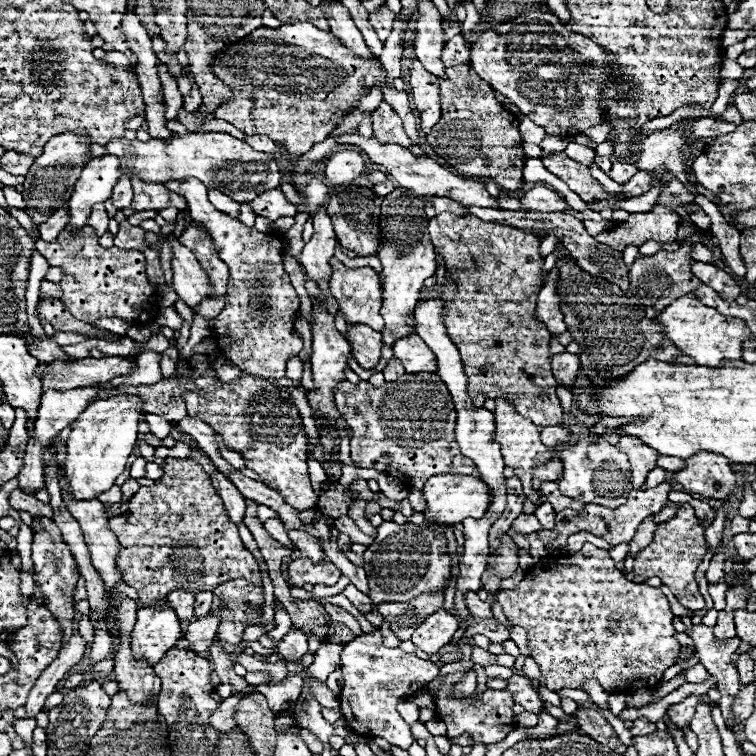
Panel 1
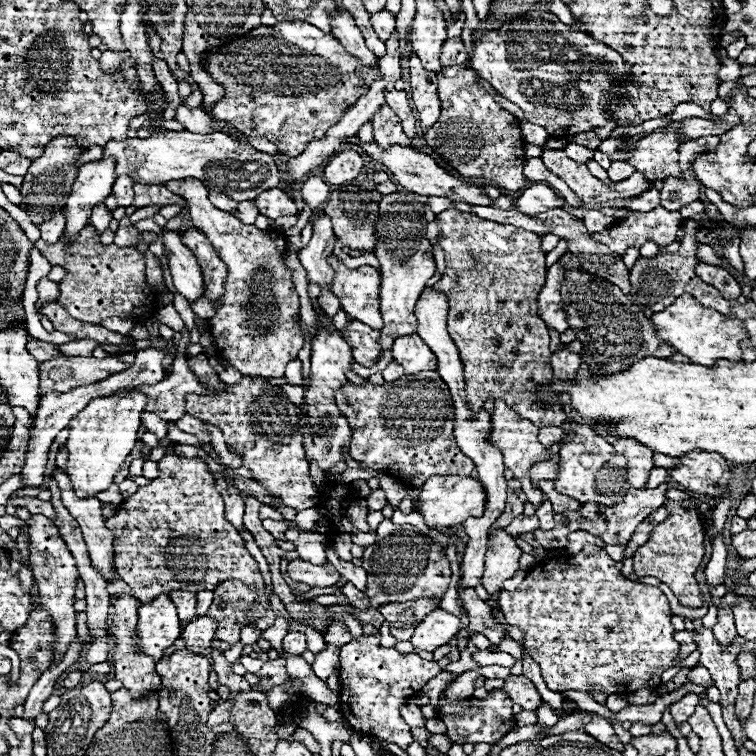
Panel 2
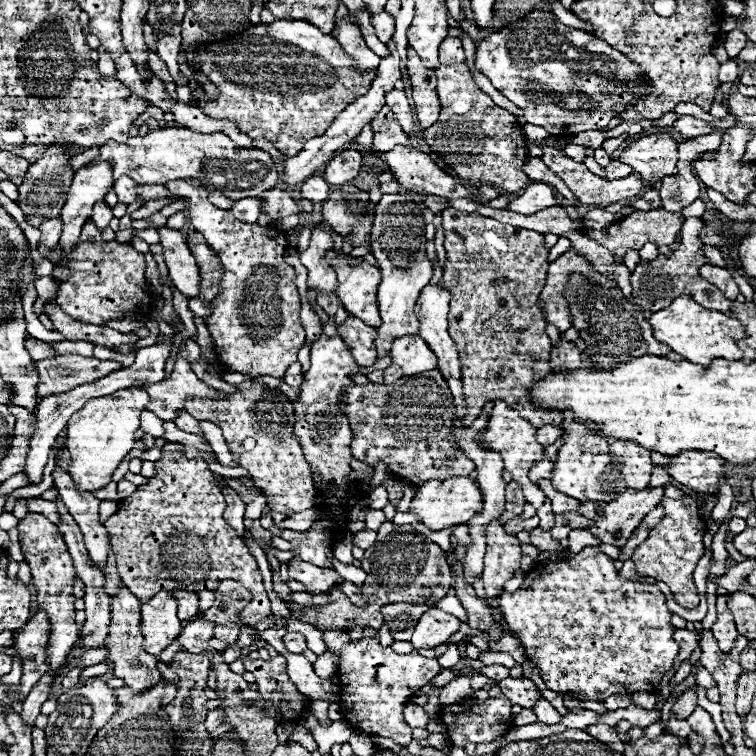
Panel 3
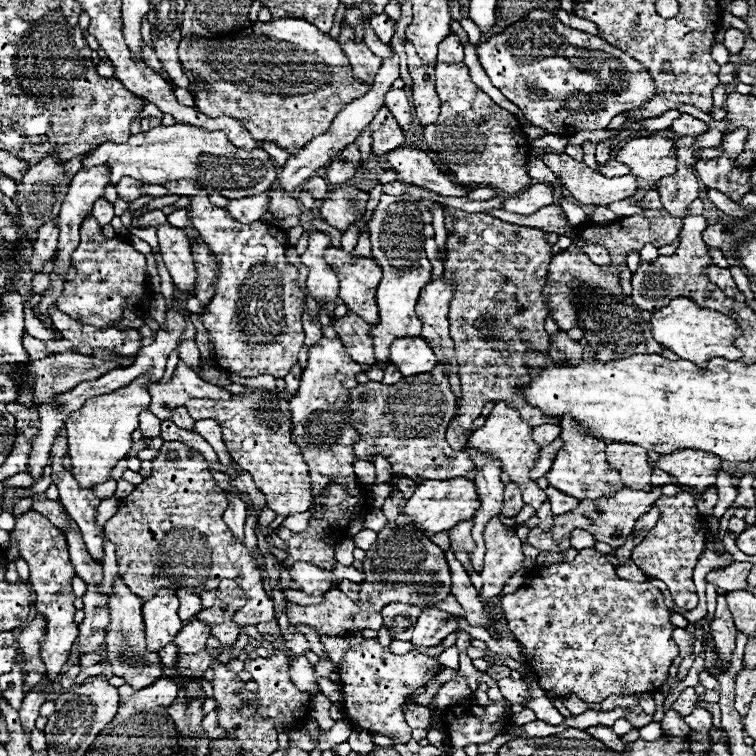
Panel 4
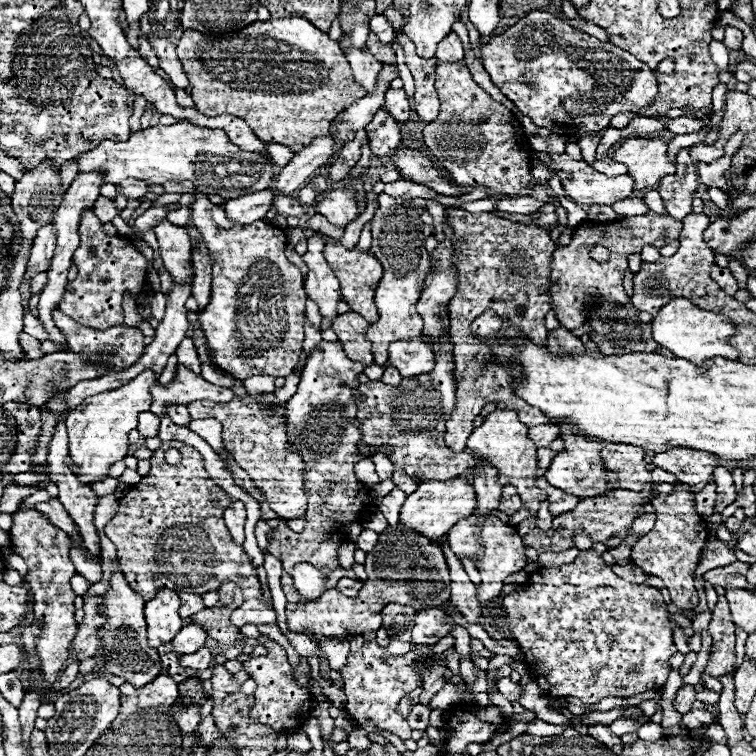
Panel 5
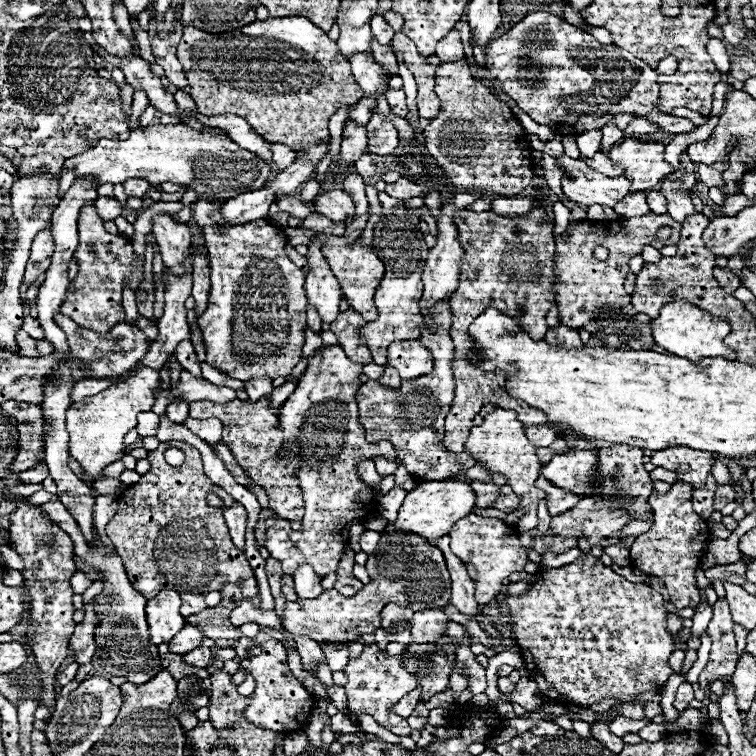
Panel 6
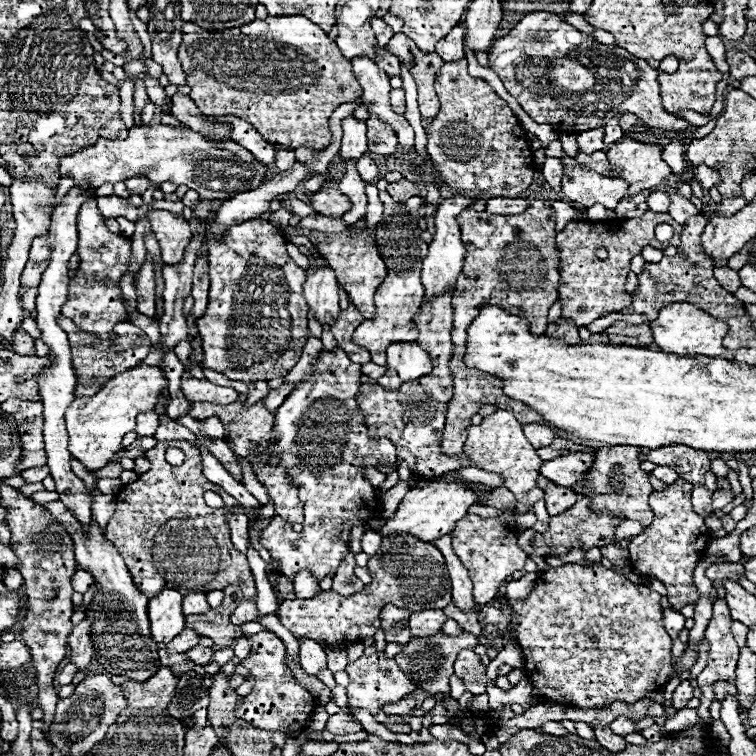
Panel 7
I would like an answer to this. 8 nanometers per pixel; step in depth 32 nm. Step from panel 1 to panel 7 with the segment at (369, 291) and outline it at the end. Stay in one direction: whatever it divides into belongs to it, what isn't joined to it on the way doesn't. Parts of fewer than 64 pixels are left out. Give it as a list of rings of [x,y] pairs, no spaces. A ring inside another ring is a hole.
[[[380,226],[372,228],[372,232],[368,232],[368,228],[362,228],[360,232],[352,232],[352,228],[346,228],[340,234],[326,234],[326,232],[318,232],[318,230],[310,230],[308,238],[310,242],[314,242],[318,246],[318,252],[322,256],[328,258],[330,266],[334,268],[340,286],[348,292],[350,302],[362,312],[364,318],[374,316],[374,304],[372,304],[372,296],[376,292],[376,288],[382,284],[382,280],[386,278],[386,266],[378,254],[378,246],[376,246],[376,230]]]

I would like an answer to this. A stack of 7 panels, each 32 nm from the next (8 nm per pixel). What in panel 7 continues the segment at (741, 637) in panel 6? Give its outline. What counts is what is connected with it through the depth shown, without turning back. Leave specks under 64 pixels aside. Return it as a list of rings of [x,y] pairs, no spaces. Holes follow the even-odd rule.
[[[732,620],[731,627],[733,627],[733,633],[735,633],[735,639],[737,641],[739,648],[742,648],[742,646],[746,646],[746,637],[749,628],[735,620]]]

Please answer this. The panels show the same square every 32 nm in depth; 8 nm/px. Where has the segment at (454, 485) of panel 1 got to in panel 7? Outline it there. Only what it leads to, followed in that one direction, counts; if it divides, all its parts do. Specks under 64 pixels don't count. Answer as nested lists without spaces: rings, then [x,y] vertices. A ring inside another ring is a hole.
[[[434,482],[426,488],[410,488],[408,494],[402,498],[398,510],[392,518],[386,518],[384,524],[376,530],[382,536],[414,536],[422,542],[432,542],[436,538],[442,538],[444,534],[450,534],[460,518],[466,516],[468,508],[476,502],[476,494],[468,490],[464,484],[446,484],[446,482]]]

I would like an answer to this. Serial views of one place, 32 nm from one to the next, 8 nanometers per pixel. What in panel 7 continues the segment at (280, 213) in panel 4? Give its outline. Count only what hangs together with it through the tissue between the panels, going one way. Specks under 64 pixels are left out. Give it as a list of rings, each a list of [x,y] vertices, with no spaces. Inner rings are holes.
[[[288,198],[288,200],[282,200],[282,206],[290,208],[290,210],[292,210],[292,214],[298,214],[300,218],[310,216],[310,214],[316,214],[316,212],[314,212],[314,208],[312,208],[310,204],[306,204],[306,202],[298,200],[298,198]]]

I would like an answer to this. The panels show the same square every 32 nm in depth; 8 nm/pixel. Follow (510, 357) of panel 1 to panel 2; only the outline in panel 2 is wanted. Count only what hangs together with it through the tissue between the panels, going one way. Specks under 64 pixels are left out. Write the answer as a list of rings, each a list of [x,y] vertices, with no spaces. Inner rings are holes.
[[[454,208],[444,210],[442,214],[438,214],[438,224],[436,222],[428,224],[428,240],[432,244],[436,244],[436,238],[440,234],[442,234],[440,246],[444,248],[444,254],[446,254],[446,272],[444,272],[442,280],[438,282],[438,288],[448,294],[448,304],[450,304],[448,334],[450,334],[450,338],[454,340],[454,344],[460,350],[460,360],[462,360],[462,366],[464,366],[464,382],[466,382],[466,390],[464,392],[466,392],[466,400],[468,400],[470,410],[476,414],[476,412],[482,410],[486,400],[502,398],[508,406],[512,406],[520,416],[528,418],[538,428],[542,428],[542,426],[562,426],[562,422],[566,420],[566,414],[564,414],[562,408],[544,408],[544,404],[536,404],[536,400],[532,400],[532,392],[536,392],[536,382],[532,380],[534,368],[536,368],[536,364],[548,364],[550,362],[550,336],[548,336],[546,322],[538,314],[538,298],[536,298],[540,294],[542,286],[544,286],[544,280],[546,280],[546,252],[540,248],[542,246],[542,236],[536,234],[536,232],[518,230],[518,228],[508,226],[508,224],[498,224],[498,222],[492,222],[492,220],[484,220],[484,218],[480,218],[480,216],[472,214],[472,212],[458,212]]]

